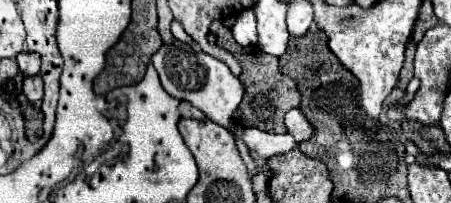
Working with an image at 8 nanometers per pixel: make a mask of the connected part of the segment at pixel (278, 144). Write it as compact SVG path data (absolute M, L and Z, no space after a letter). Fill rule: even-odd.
M234 126L232 132L248 146L250 152L256 152L262 158L286 154L296 146L290 134L268 134L258 128L244 128L244 126Z

